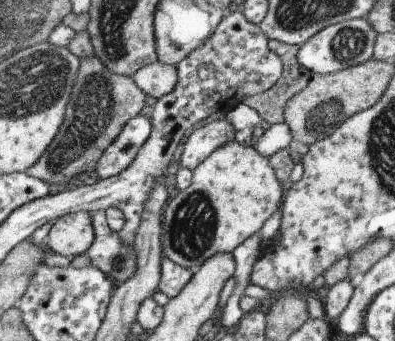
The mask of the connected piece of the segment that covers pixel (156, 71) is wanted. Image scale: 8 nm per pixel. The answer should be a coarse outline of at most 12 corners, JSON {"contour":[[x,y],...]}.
{"contour":[[157,61],[134,80],[160,100],[178,88],[177,66]]}

